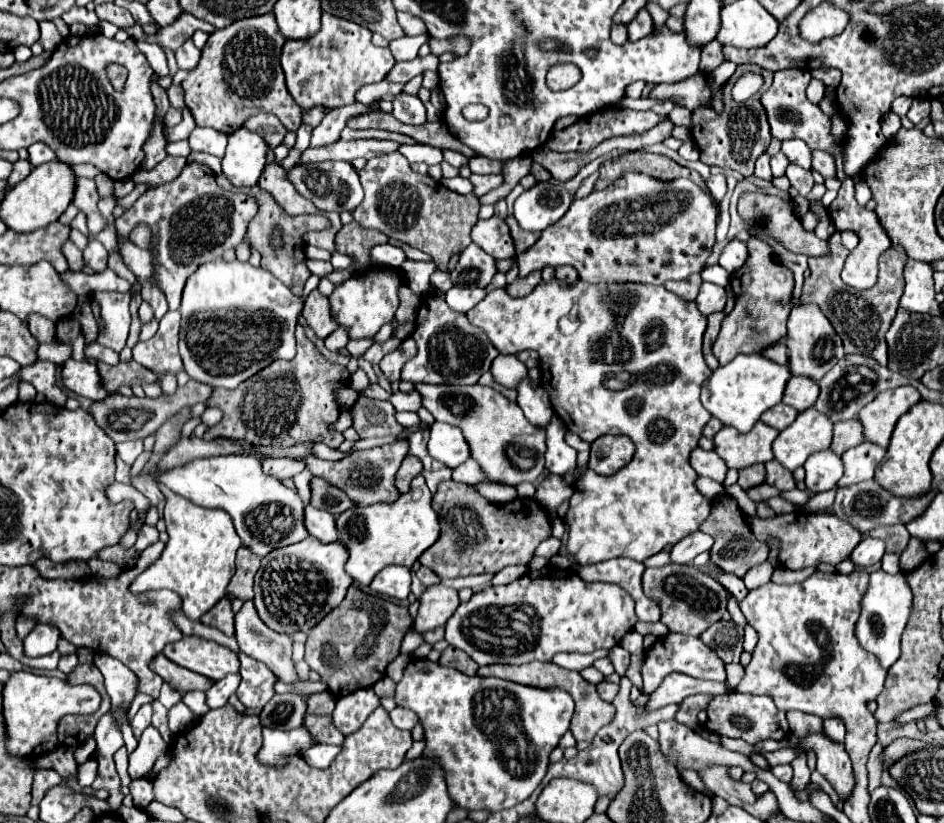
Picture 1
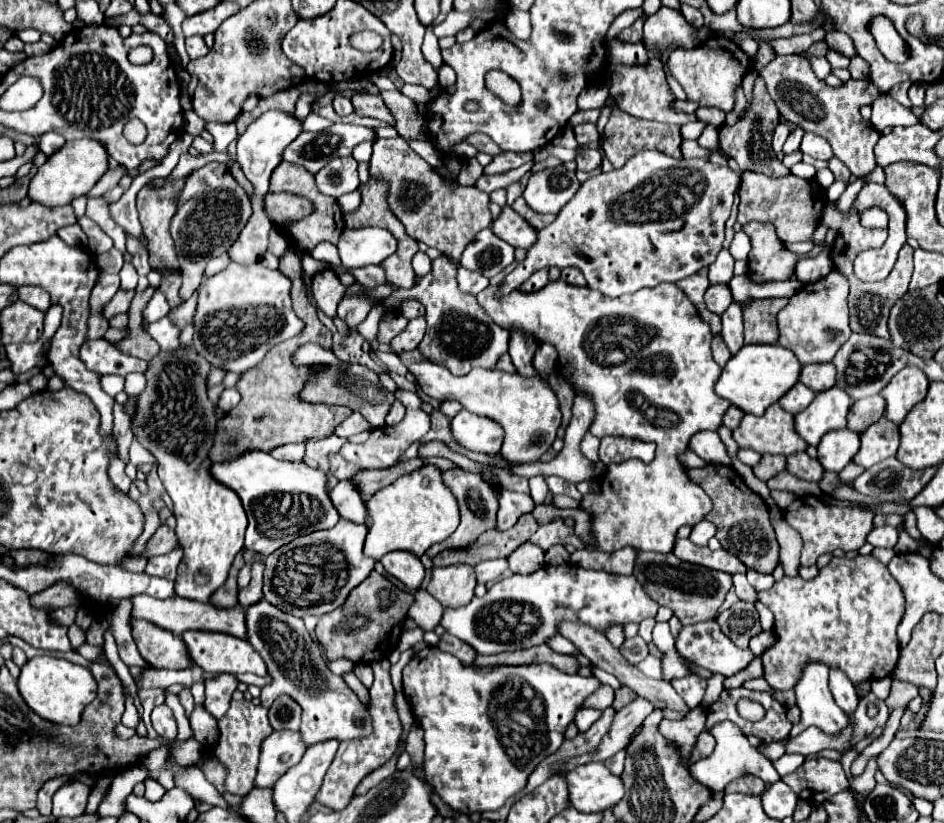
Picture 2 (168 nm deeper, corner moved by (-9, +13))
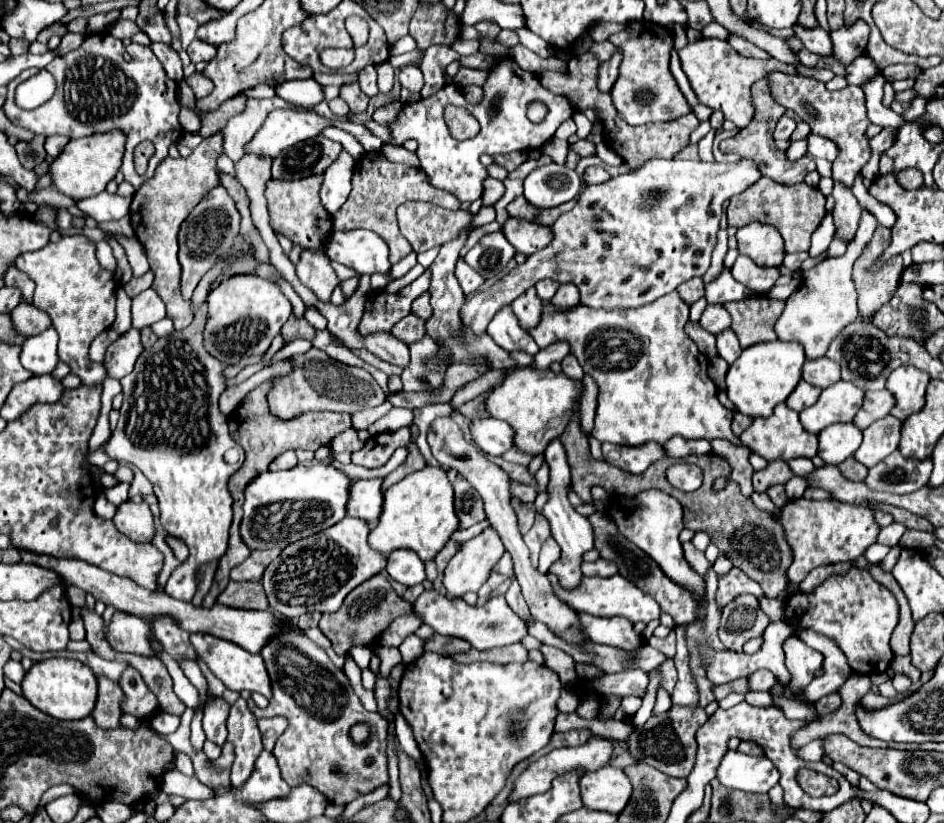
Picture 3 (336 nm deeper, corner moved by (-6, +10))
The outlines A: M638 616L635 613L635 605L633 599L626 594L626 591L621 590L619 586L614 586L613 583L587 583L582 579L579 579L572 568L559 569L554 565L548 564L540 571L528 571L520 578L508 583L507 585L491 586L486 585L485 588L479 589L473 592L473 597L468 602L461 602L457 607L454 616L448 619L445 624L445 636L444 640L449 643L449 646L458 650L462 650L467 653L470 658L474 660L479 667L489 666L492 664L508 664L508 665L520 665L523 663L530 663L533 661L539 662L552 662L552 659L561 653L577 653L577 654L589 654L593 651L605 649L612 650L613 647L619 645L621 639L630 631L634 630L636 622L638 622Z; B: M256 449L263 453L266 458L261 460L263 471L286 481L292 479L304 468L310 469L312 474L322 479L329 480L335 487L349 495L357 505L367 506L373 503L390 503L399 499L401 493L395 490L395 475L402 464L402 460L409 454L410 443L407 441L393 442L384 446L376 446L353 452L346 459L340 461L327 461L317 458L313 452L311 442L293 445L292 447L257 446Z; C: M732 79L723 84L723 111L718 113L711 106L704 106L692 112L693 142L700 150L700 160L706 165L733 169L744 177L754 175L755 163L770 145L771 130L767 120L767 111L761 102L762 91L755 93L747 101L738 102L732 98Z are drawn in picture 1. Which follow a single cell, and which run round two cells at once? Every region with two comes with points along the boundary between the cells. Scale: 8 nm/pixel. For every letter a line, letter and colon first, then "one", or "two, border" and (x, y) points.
A: one
B: two, border (266, 457), (300, 459), (305, 467)
C: one

